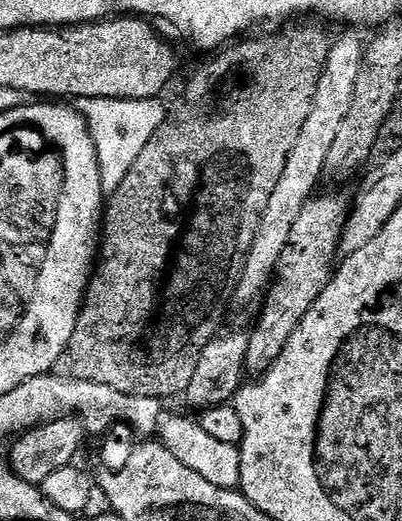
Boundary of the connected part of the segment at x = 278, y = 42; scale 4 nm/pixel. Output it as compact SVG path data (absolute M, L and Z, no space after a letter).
M304 21L289 22L273 35L253 34L251 37L240 37L219 48L209 58L213 58L209 63L204 63L197 69L196 76L185 85L180 100L173 107L167 108L162 125L158 125L150 141L146 141L146 149L142 149L138 161L134 161L130 173L126 173L126 181L122 181L122 185L118 185L118 189L107 196L102 216L102 246L98 251L98 262L88 281L84 306L80 308L74 333L62 357L58 357L56 362L55 374L64 379L110 385L110 389L118 389L118 393L154 397L161 401L168 401L171 395L183 396L187 392L190 380L194 377L194 369L198 369L198 357L202 357L206 345L217 338L221 330L220 322L224 319L224 310L227 309L228 302L233 302L244 262L254 241L254 233L258 233L262 213L266 213L266 201L270 201L270 193L274 193L274 188L278 186L282 169L286 169L286 157L290 157L290 152L298 141L298 133L302 133L302 125L306 125L306 117L310 117L310 109L314 109L314 93L318 93L318 80L322 78L322 69L326 65L333 40L328 39L328 31L322 24L300 22Z

